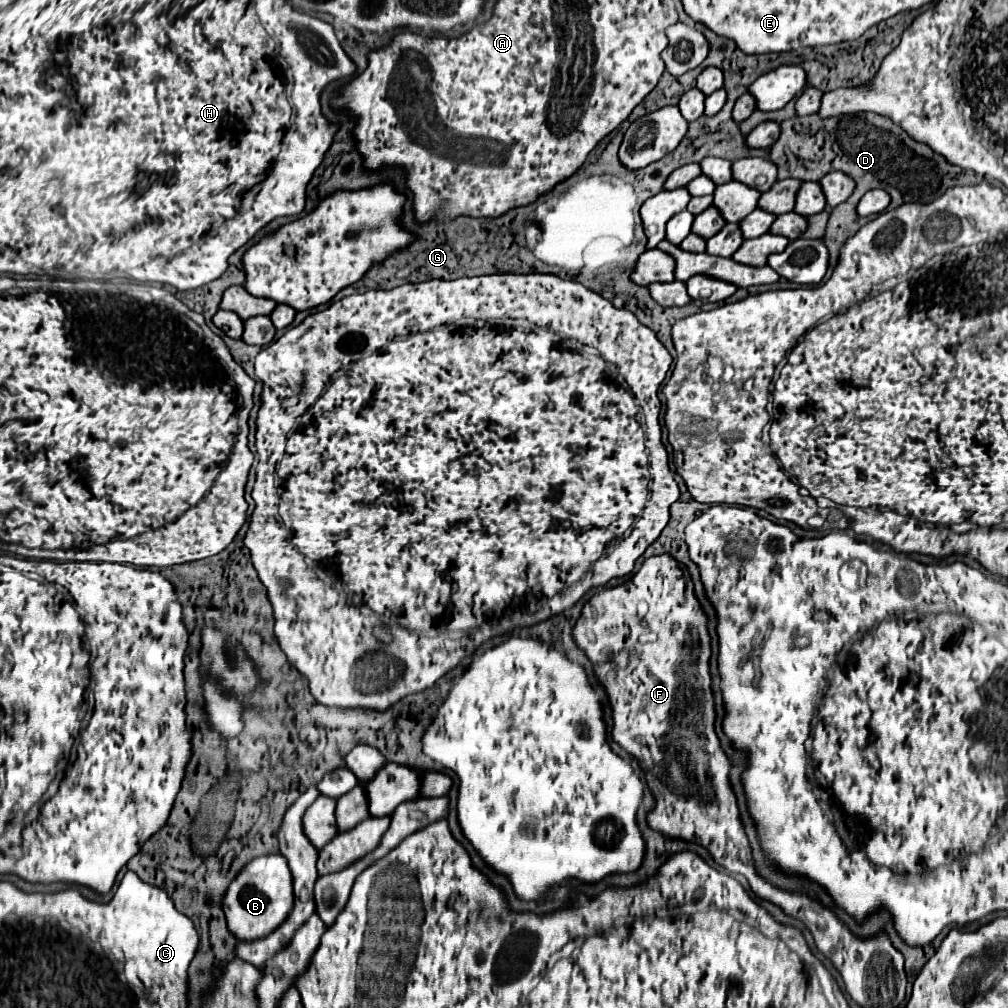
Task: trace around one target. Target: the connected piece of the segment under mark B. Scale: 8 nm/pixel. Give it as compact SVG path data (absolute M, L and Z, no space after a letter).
M275 854L247 862L225 890L221 908L227 918L227 928L235 938L257 940L265 938L265 934L271 934L285 920L285 914L289 914L293 908L293 886L285 858Z

